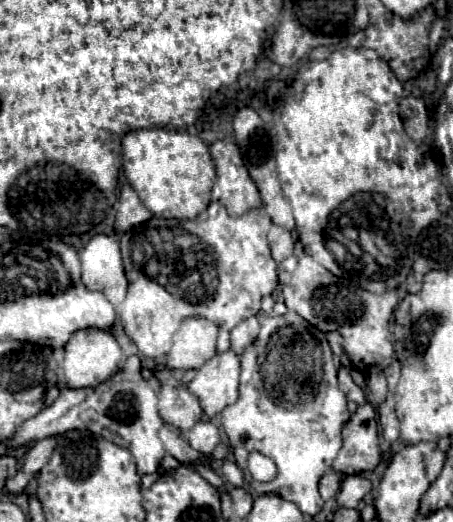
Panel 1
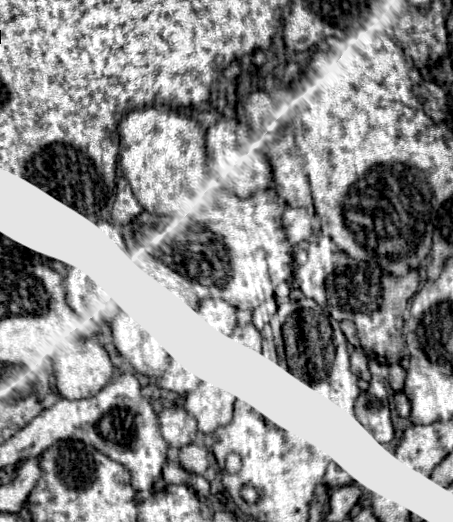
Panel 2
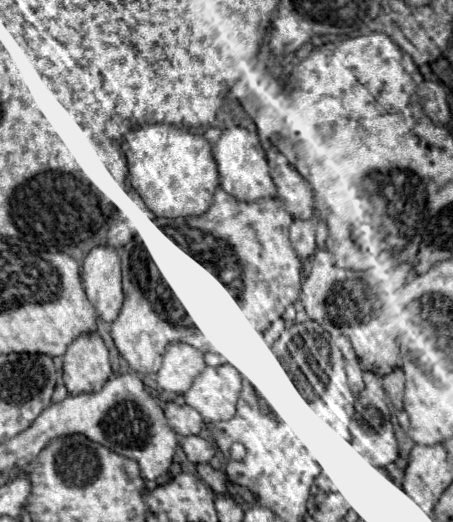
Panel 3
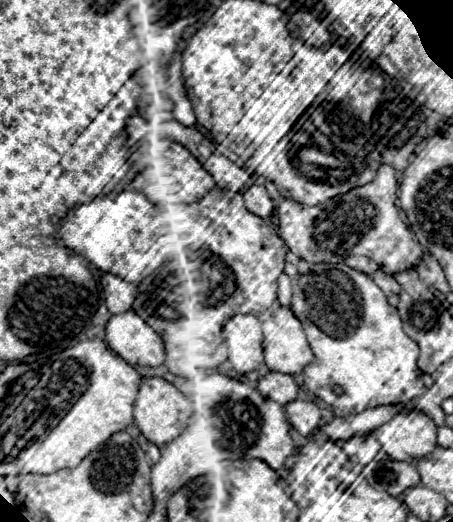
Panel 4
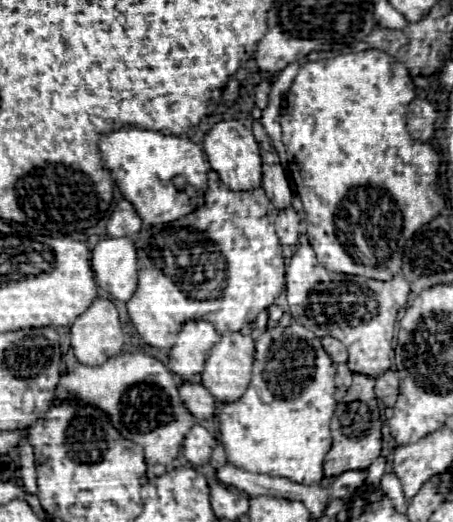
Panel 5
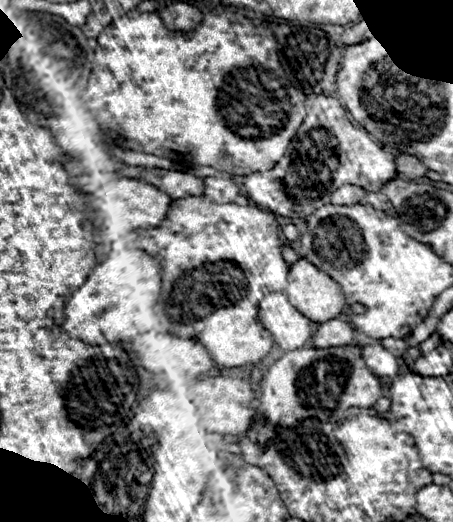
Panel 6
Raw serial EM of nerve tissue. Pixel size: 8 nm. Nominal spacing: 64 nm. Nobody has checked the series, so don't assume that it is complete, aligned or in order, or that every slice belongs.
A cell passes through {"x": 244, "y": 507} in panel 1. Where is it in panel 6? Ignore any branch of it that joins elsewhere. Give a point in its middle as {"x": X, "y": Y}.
{"x": 440, "y": 362}

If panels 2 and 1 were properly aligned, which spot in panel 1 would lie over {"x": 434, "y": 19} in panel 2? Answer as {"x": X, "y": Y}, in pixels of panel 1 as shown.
{"x": 418, "y": 30}

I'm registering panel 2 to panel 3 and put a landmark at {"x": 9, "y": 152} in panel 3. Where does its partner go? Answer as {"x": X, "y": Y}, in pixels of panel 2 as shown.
{"x": 21, "y": 126}

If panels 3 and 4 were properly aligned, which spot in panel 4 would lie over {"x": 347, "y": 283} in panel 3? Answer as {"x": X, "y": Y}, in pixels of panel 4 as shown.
{"x": 326, "y": 215}

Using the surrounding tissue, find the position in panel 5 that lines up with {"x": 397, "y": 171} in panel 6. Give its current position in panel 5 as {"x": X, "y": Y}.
{"x": 378, "y": 379}

